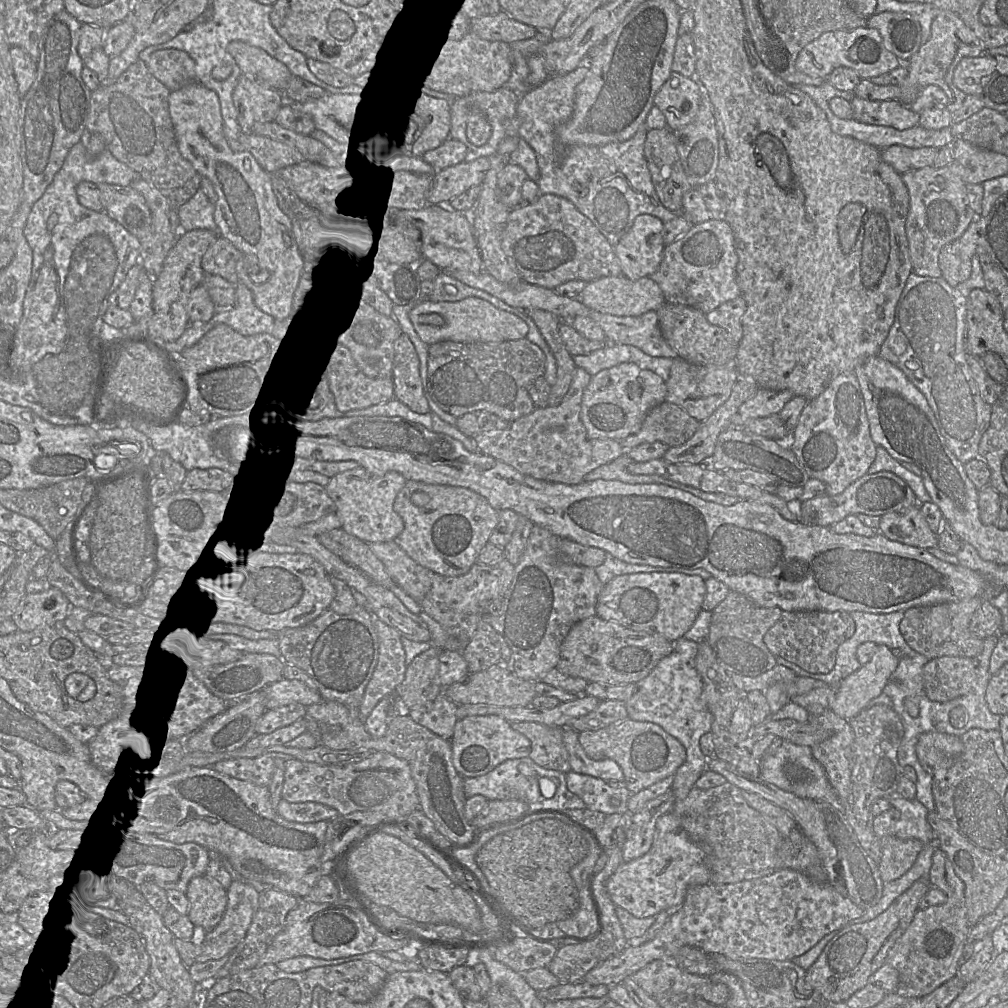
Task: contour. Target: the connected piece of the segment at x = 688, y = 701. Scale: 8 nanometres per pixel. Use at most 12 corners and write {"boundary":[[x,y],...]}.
{"boundary":[[684,637],[637,683],[628,718],[680,741],[671,791],[681,801],[707,770],[699,745],[712,714]]}

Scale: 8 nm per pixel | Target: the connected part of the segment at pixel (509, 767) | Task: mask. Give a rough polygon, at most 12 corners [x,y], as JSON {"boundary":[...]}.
{"boundary":[[529,757],[464,778],[466,799],[521,799],[529,811],[586,808],[566,774]]}

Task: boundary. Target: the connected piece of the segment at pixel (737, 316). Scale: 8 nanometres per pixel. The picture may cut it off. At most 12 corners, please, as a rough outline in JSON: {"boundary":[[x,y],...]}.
{"boundary":[[739,295],[706,314],[736,345],[746,302]]}

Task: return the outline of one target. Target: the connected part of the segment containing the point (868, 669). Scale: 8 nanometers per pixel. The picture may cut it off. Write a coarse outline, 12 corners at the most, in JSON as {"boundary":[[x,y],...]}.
{"boundary":[[877,645],[835,686],[831,711],[855,717],[883,693],[899,660]]}

